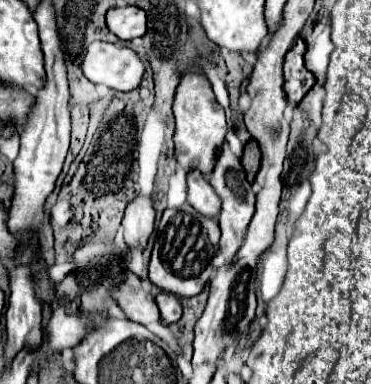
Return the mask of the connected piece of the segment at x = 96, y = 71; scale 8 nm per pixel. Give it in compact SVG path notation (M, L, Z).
M95 41L89 45L81 69L93 83L103 83L117 91L137 89L145 73L141 57L127 47Z

